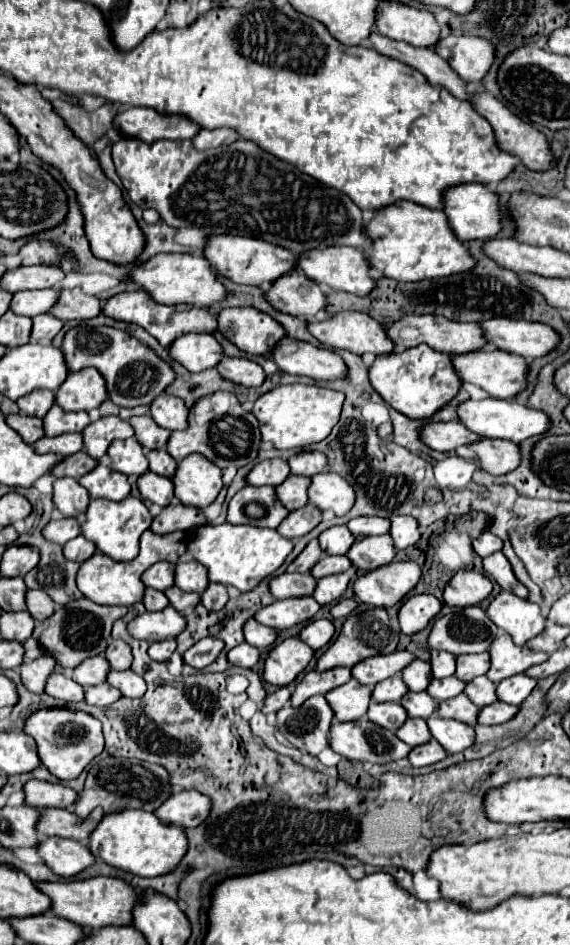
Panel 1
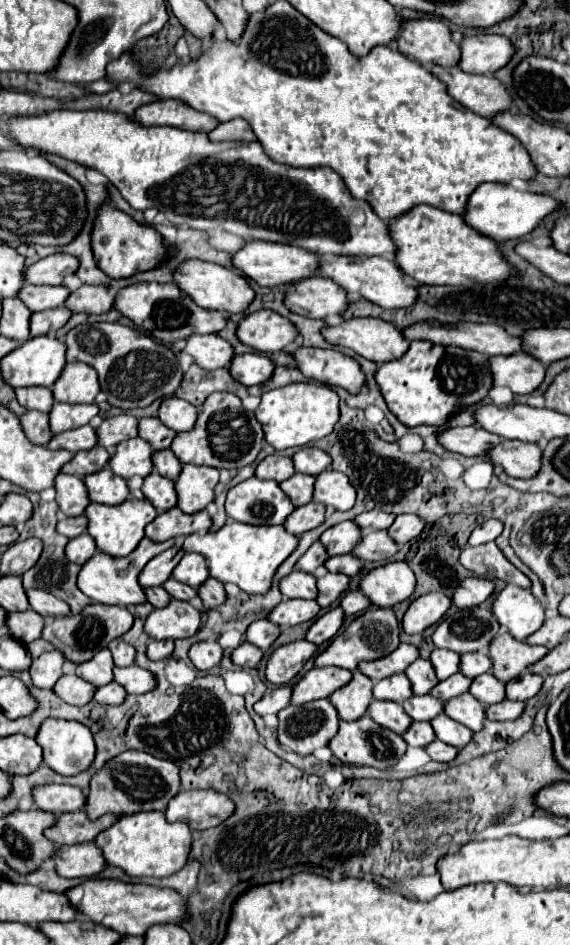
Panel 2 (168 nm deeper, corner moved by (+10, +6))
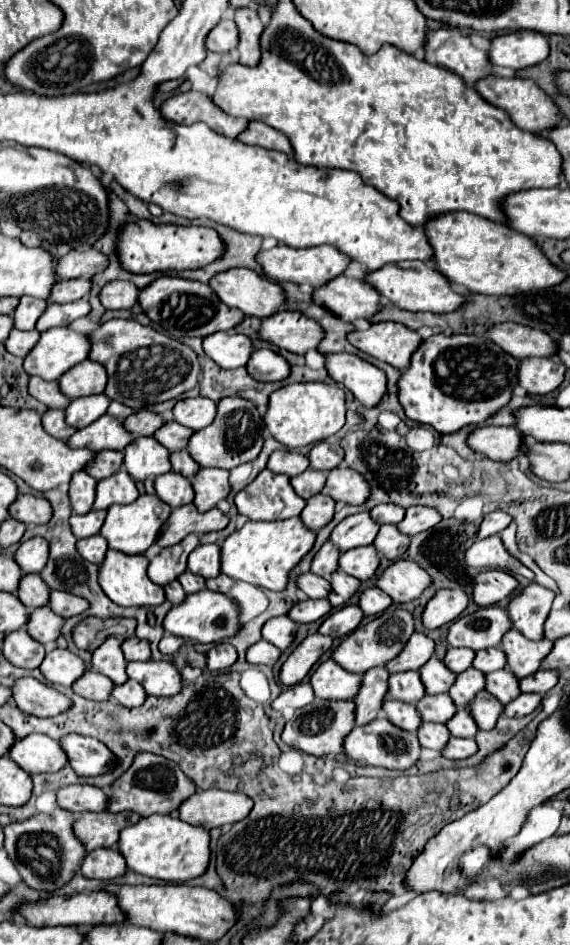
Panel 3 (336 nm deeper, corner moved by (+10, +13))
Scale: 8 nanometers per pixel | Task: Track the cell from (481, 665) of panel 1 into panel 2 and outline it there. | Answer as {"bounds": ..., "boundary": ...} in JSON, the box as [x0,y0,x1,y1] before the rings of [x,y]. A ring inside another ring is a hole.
{"bounds":[461,652,491,678],"boundary":[[[471,652],[471,654],[463,654],[461,656],[461,672],[469,678],[473,676],[481,676],[485,672],[491,670],[491,658],[481,654],[481,652]]]}

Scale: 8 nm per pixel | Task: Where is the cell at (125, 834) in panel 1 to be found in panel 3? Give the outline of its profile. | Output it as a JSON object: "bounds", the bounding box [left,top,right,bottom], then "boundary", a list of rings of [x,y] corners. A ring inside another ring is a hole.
{"bounds":[117,815,209,883],"boundary":[[[173,815],[141,817],[135,825],[121,829],[117,845],[129,869],[167,883],[181,883],[199,877],[209,863],[209,831],[189,825]]]}

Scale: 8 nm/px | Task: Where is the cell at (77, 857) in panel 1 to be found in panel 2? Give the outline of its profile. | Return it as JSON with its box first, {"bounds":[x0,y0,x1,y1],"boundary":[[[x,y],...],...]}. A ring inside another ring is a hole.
{"bounds":[53,844,107,878],"boundary":[[[77,844],[71,848],[59,848],[53,856],[57,864],[57,872],[63,878],[93,878],[105,870],[107,862],[103,860],[103,852],[97,844]]]}

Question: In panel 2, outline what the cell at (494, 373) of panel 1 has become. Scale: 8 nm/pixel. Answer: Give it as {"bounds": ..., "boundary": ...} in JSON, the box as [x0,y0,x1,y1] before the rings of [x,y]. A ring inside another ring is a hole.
{"bounds":[489,352,545,396],"boundary":[[[519,352],[513,356],[495,356],[489,362],[495,386],[507,386],[513,394],[525,396],[535,392],[545,380],[545,364],[535,360],[531,354]]]}

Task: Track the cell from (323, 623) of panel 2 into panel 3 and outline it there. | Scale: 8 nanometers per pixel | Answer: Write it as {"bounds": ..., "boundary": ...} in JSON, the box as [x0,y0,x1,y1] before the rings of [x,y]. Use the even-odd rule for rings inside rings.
{"bounds":[319,605,363,637],"boundary":[[[343,605],[343,607],[331,611],[323,619],[319,633],[331,635],[331,637],[345,637],[357,629],[361,619],[363,619],[363,611],[357,605]]]}

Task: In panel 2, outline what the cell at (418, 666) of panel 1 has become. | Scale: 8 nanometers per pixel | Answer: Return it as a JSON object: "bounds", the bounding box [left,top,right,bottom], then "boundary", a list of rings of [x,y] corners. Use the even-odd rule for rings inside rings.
{"bounds":[405,660,439,696],"boundary":[[[415,660],[407,670],[405,670],[407,678],[411,680],[413,684],[413,692],[423,696],[423,694],[429,694],[431,688],[435,688],[435,684],[439,684],[439,678],[435,676],[435,668],[429,660]]]}

